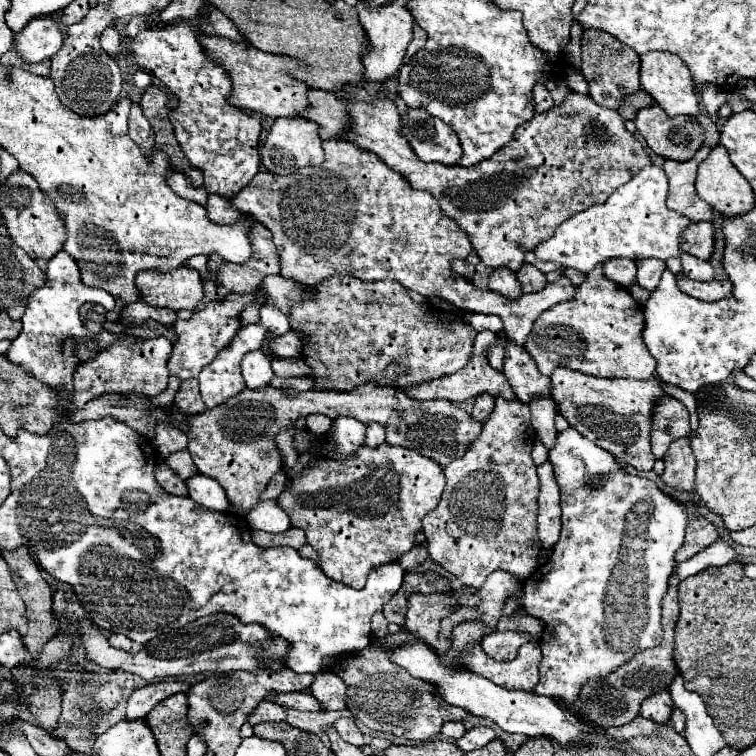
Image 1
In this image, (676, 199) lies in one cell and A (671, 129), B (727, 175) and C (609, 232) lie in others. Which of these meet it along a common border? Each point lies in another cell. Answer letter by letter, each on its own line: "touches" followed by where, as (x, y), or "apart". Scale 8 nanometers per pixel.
A: touches (686, 160)
B: touches (695, 187)
C: touches (666, 198)

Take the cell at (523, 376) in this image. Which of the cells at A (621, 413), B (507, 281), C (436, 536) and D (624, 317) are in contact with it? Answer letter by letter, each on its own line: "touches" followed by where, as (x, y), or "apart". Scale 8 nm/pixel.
A: touches (549, 385)
B: apart
C: touches (521, 401)
D: touches (534, 362)

